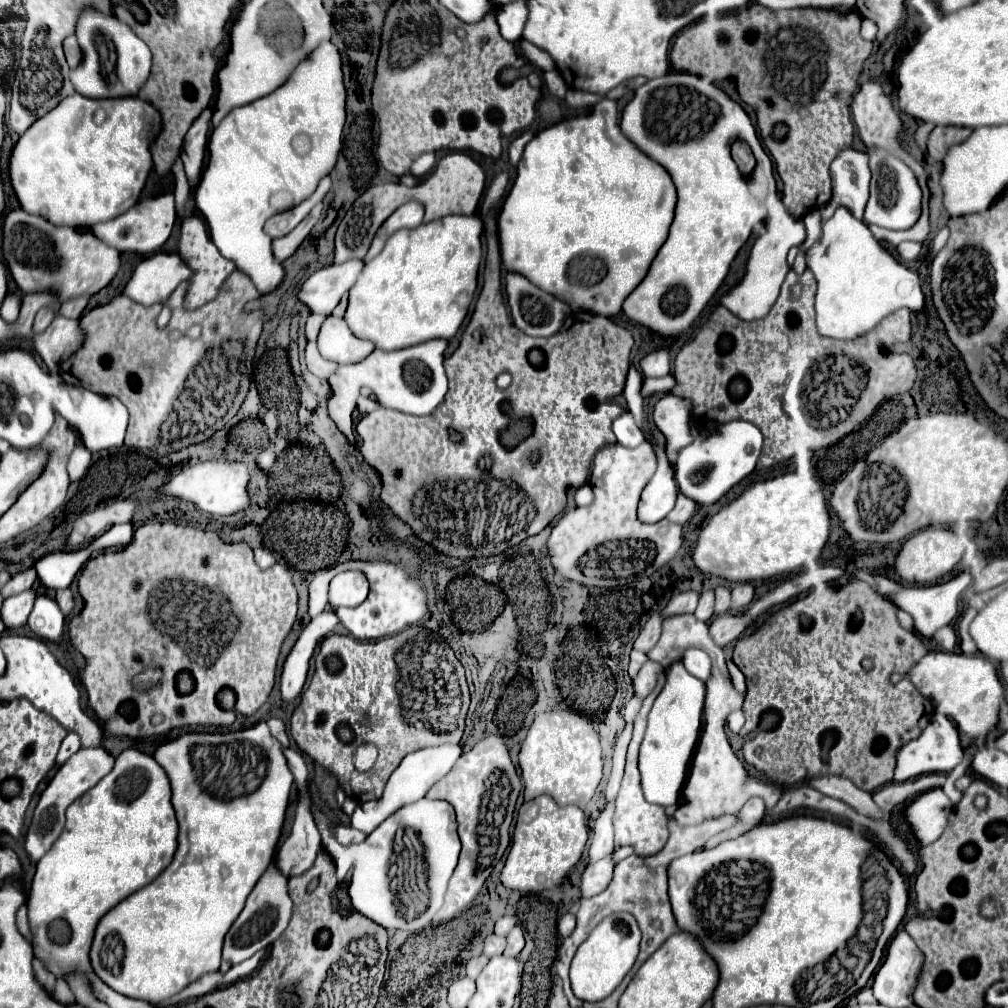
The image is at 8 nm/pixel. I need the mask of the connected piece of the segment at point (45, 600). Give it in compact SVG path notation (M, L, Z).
M48 596L36 598L34 610L28 618L28 626L38 638L46 638L52 642L62 642L64 638L64 614Z

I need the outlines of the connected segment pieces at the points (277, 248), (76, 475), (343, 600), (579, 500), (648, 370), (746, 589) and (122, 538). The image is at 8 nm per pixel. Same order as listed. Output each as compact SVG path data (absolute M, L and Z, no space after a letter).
M316 206L290 234L274 240L274 256L276 256L280 262L286 260L286 258L290 258L290 256L296 252L296 248L298 248L298 246L302 244L302 240L310 234L310 230L314 228L314 224L320 220L320 214L322 214L322 208Z
M78 442L70 454L70 460L68 460L68 474L72 480L84 478L84 474L90 468L90 462L92 462L90 458L92 458L90 450L82 442Z
M358 570L340 572L330 582L330 606L358 606L368 596L368 578Z
M588 484L578 488L578 492L576 492L576 504L578 506L588 506L588 504L592 504L592 500L594 500L594 494L592 494L592 488Z
M664 346L656 352L650 352L640 360L644 376L666 376L670 372L670 346Z
M740 582L732 590L732 610L746 608L754 598L754 586L750 582Z
M114 524L106 534L96 538L88 548L108 548L108 546L124 546L132 540L134 530L132 524Z

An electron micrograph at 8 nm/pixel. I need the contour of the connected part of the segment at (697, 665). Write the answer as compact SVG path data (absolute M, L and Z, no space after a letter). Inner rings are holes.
M688 648L682 656L682 662L690 674L706 680L710 676L710 656L700 648Z

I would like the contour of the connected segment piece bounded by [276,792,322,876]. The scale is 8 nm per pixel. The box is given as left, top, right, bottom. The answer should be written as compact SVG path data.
M302 792L298 798L292 834L278 850L276 866L284 876L298 876L306 872L320 850L320 840L320 832L310 814L310 792Z

